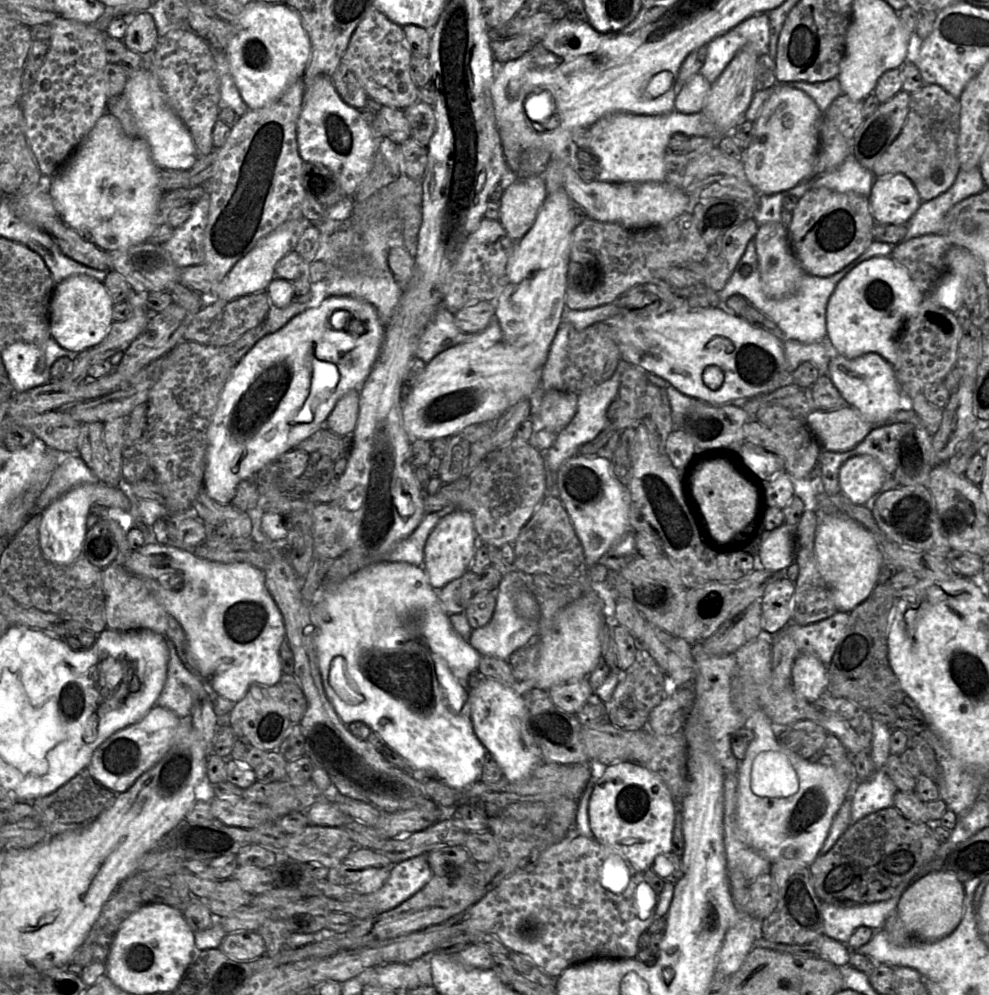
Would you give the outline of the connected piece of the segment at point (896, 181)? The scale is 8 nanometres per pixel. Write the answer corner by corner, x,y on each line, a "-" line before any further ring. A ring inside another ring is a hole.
901,173
875,179
869,200
879,224
907,224
922,203
913,183

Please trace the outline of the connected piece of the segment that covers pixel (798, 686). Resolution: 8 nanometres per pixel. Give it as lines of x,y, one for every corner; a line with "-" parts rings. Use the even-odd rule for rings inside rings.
798,654
792,667
791,679
793,688
808,700
816,700
827,692
827,666
813,654

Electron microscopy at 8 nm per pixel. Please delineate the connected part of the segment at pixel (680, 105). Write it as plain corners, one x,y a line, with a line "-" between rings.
700,72
687,80
676,94
675,110
683,114
695,114
703,110
710,93
710,83

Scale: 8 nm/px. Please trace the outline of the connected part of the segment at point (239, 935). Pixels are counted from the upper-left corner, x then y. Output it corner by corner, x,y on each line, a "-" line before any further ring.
238,931
226,934
220,950
239,961
255,960
265,955
265,945
257,931

